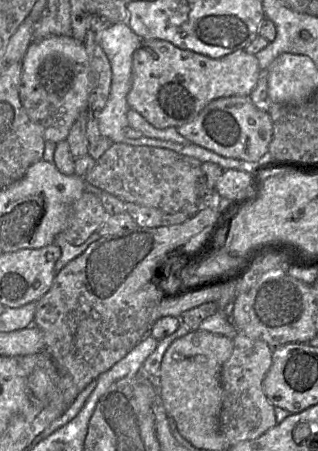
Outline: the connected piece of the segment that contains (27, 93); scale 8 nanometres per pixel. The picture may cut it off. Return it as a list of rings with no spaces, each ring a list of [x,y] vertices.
[[[56,35],[32,41],[22,59],[20,101],[31,121],[45,140],[58,143],[67,139],[70,129],[81,113],[86,111],[90,94],[89,56],[83,42],[71,35]]]

